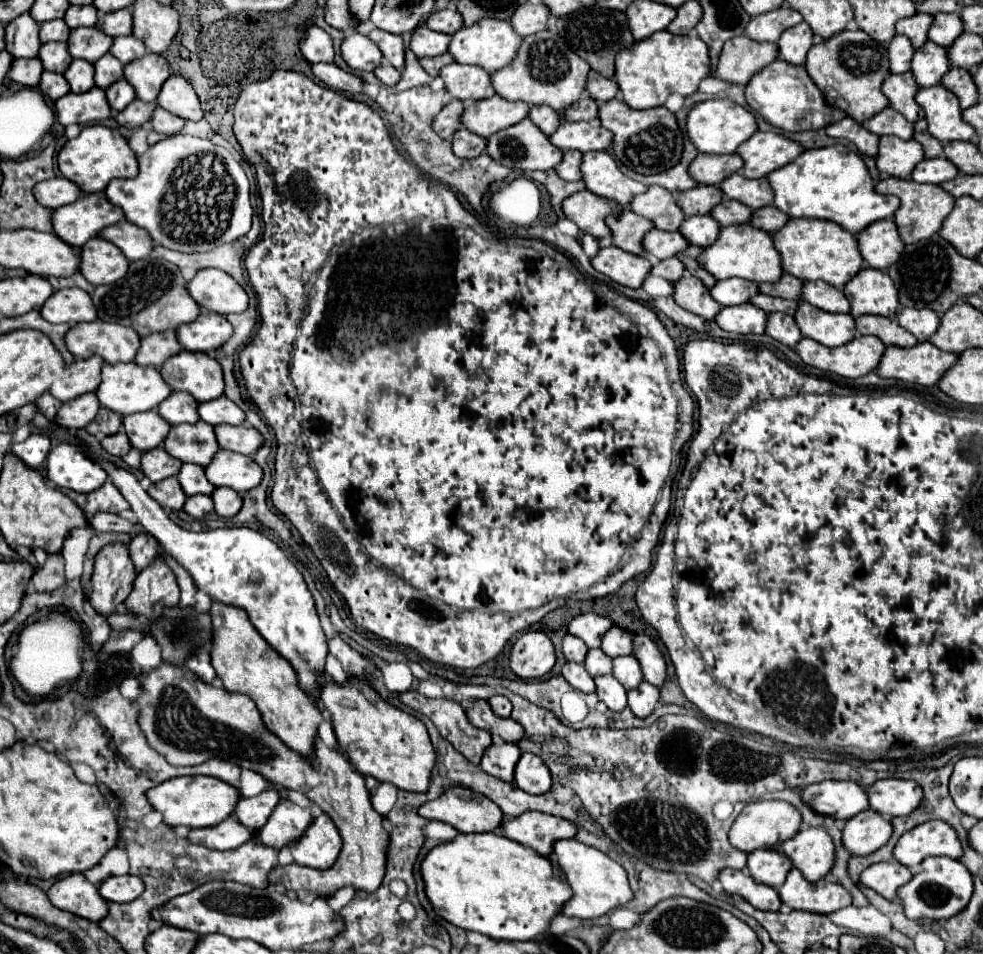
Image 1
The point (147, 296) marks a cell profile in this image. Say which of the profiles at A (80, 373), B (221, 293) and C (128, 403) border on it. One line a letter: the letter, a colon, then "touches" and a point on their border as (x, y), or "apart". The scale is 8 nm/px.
A: apart
B: touches (192, 296)
C: apart

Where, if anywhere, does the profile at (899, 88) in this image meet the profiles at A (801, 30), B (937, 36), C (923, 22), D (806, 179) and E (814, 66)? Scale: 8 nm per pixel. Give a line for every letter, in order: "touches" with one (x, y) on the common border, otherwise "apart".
A: apart
B: apart
C: apart
D: apart
E: touches (883, 90)

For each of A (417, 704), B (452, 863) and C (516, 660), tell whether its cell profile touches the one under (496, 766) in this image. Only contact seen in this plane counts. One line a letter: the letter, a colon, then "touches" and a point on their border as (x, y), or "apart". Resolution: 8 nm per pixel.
A: touches (483, 754)
B: apart
C: apart

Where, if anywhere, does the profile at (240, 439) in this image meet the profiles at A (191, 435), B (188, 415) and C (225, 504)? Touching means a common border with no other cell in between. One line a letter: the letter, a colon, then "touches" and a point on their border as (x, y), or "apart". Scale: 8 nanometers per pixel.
A: touches (216, 437)
B: apart
C: apart

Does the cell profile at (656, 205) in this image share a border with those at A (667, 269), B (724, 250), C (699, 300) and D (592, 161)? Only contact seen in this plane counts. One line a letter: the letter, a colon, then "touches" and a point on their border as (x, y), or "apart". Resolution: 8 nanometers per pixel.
A: apart
B: apart
C: apart
D: touches (636, 196)

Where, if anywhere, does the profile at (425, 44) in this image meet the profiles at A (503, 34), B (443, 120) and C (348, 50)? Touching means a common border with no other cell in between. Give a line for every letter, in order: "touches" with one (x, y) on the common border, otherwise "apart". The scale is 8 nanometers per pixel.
A: touches (448, 43)
B: apart
C: apart

